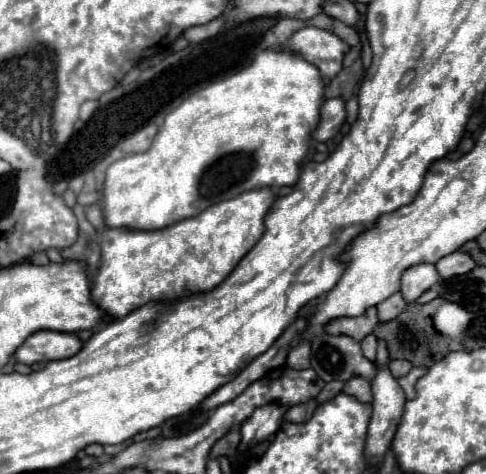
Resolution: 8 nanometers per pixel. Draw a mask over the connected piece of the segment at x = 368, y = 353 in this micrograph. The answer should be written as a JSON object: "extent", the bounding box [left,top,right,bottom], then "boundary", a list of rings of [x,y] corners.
{"extent":[361,334,377,362],"boundary":[[[369,334],[369,336],[365,336],[361,342],[361,350],[363,350],[363,354],[365,354],[365,358],[369,358],[371,362],[375,362],[375,352],[377,352],[377,338],[373,336],[373,334]]]}

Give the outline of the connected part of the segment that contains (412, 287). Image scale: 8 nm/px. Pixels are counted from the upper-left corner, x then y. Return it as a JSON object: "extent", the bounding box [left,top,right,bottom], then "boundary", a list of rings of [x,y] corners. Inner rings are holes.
{"extent":[401,264,441,302],"boundary":[[[415,264],[409,266],[403,272],[403,280],[401,280],[401,294],[407,302],[415,302],[425,290],[429,290],[433,284],[437,284],[441,280],[441,276],[437,274],[435,264]]]}

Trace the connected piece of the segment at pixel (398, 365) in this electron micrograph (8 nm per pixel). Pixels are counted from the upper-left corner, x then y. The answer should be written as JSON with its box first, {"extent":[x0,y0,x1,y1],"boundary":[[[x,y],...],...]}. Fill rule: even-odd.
{"extent":[389,360,413,378],"boundary":[[[391,360],[391,362],[389,362],[389,370],[391,370],[391,374],[393,374],[395,378],[401,378],[401,376],[409,374],[411,368],[413,368],[413,366],[411,366],[409,360]]]}

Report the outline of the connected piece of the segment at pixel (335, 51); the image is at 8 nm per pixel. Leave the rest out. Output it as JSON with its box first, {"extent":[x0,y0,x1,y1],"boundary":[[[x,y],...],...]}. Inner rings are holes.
{"extent":[287,26,349,80],"boundary":[[[311,26],[295,32],[287,48],[315,64],[325,80],[331,80],[343,68],[343,58],[349,52],[349,44],[345,44],[339,36]]]}

